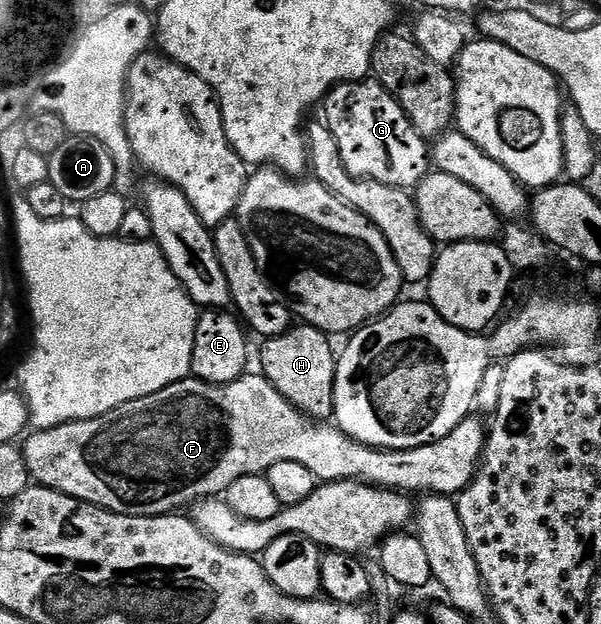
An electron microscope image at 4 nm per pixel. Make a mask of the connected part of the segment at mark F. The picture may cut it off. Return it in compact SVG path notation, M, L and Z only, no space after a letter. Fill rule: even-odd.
M246 374L239 377L238 380L232 380L226 384L208 384L206 380L196 378L186 378L177 380L171 386L159 390L155 394L147 394L147 398L135 398L135 402L123 402L115 410L103 414L99 418L90 420L76 420L70 424L60 424L54 428L34 431L34 436L26 435L24 437L23 451L25 454L25 465L29 471L30 477L40 487L50 488L56 492L67 494L76 500L82 500L84 504L93 504L96 508L105 508L109 512L118 512L124 516L164 516L166 514L176 513L186 504L192 505L202 498L217 498L225 493L227 486L235 482L235 478L244 476L255 476L268 473L269 467L275 462L299 462L311 470L311 474L317 477L321 482L332 482L335 480L356 480L362 484L371 484L375 488L388 488L390 490L400 490L405 494L425 494L433 493L439 496L456 497L457 493L462 492L464 488L473 480L473 474L477 470L481 459L481 451L485 448L485 437L487 435L486 425L480 424L474 418L466 418L451 434L447 434L442 440L434 440L432 444L424 444L418 448L398 448L390 450L388 448L372 448L366 444L360 444L358 440L352 440L347 433L342 432L340 428L329 422L318 422L304 416L299 409L291 406L275 386L263 374Z

